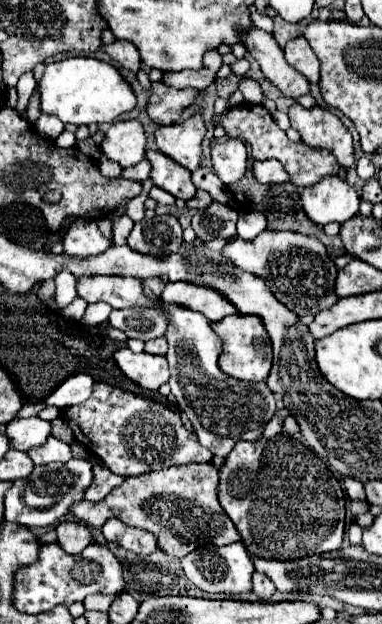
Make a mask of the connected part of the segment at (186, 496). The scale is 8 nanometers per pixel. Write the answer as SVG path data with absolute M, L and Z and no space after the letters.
M211 463L173 465L161 471L127 477L109 497L97 503L77 501L77 505L71 505L69 515L85 521L93 529L99 529L109 517L117 517L131 527L151 531L161 551L181 559L185 553L197 549L197 545L205 545L205 541L213 541L213 545L241 541L235 525L217 501L217 483L219 471Z

